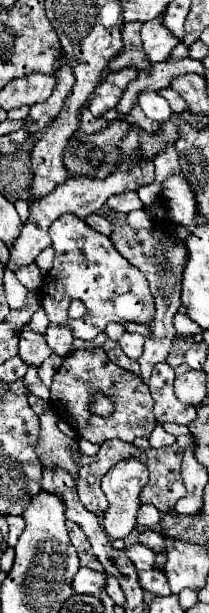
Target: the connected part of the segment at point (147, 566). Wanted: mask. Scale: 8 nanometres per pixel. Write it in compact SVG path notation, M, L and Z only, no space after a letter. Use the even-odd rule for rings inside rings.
M133 544L131 548L125 550L129 560L135 564L137 570L153 570L155 568L155 552L147 550L143 544Z

